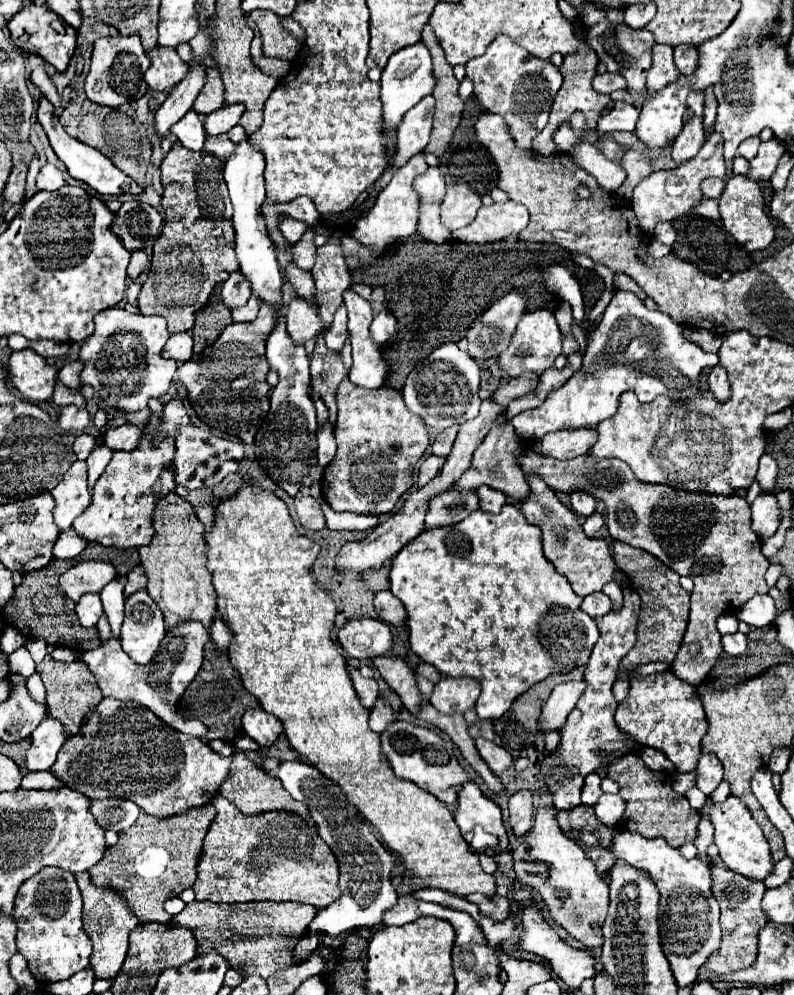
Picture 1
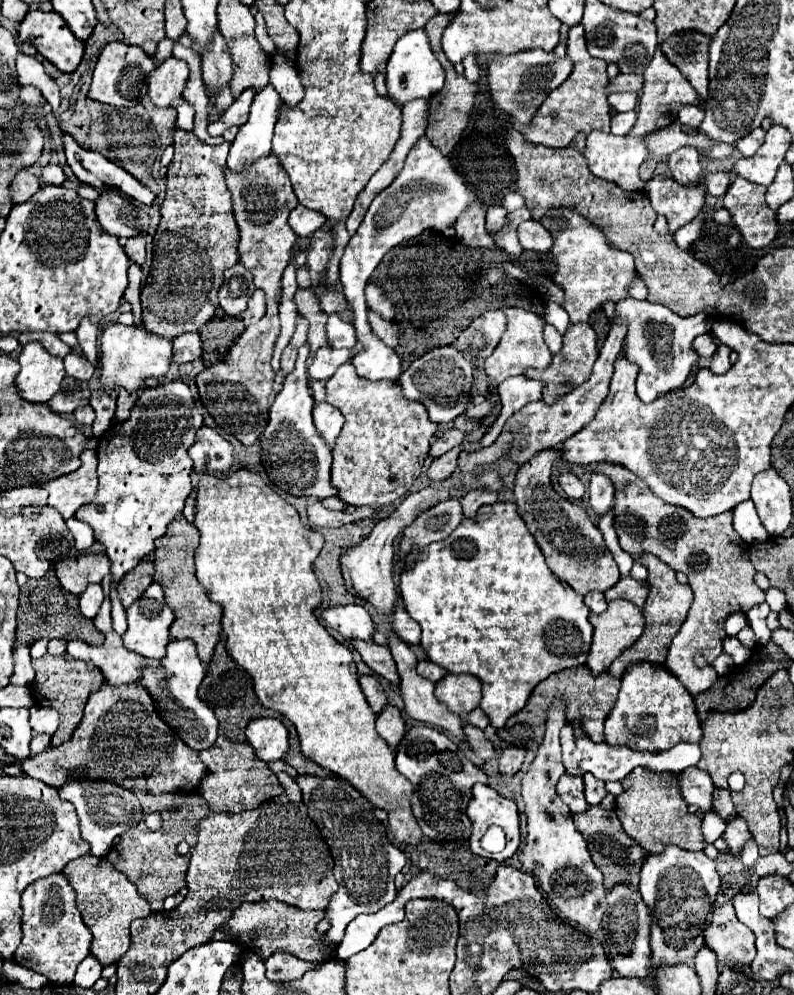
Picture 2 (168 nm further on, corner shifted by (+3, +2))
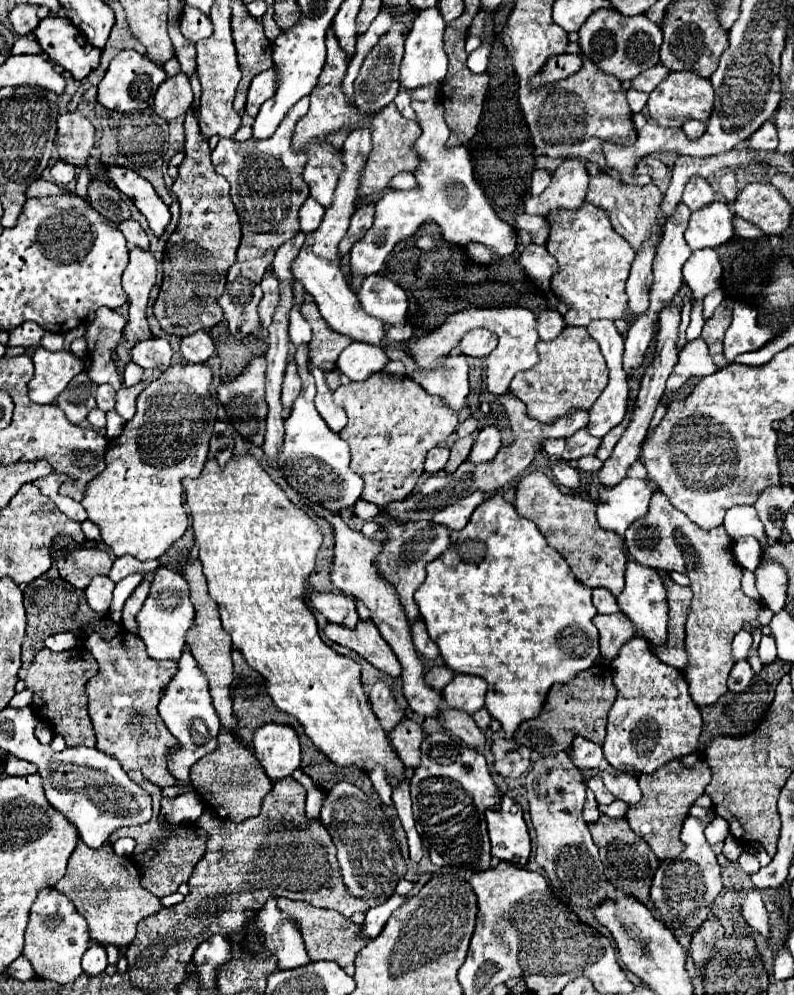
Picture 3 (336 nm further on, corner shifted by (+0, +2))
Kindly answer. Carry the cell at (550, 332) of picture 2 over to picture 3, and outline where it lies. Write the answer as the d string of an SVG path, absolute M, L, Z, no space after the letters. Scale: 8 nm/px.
M541 311L537 315L537 333L539 333L539 339L543 341L555 339L563 331L563 327L565 327L565 321L557 311Z

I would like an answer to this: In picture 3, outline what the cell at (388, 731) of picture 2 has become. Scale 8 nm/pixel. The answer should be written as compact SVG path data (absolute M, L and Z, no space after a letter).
M403 719L393 733L389 733L389 741L393 745L393 749L397 751L399 759L403 761L405 769L415 771L421 763L421 743L423 743L425 735L421 731L421 727L411 721L411 719Z

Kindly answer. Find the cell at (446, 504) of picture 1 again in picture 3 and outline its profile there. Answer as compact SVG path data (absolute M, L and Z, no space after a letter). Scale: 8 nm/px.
M397 519L385 521L385 525L381 525L381 531L387 535L387 539L383 541L383 549L373 561L373 565L377 567L379 575L397 589L407 621L409 625L413 625L413 621L419 617L413 595L417 587L425 581L425 575L427 575L425 565L437 559L449 547L449 531L431 521L397 521Z

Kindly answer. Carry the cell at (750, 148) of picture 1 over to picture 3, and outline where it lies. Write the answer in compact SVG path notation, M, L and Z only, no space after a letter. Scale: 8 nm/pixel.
M767 121L755 135L751 135L747 139L747 147L755 149L755 151L773 151L777 149L777 129L771 121Z

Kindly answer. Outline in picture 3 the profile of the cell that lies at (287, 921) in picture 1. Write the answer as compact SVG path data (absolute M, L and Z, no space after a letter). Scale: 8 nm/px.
M279 897L279 909L285 915L293 915L293 919L297 919L311 961L335 961L351 977L355 975L355 955L369 943L369 939L359 937L361 925L351 923L347 917L339 915L337 911L317 909L317 907L311 907L309 903L305 903L305 901L291 901L291 899L285 899L285 897Z

